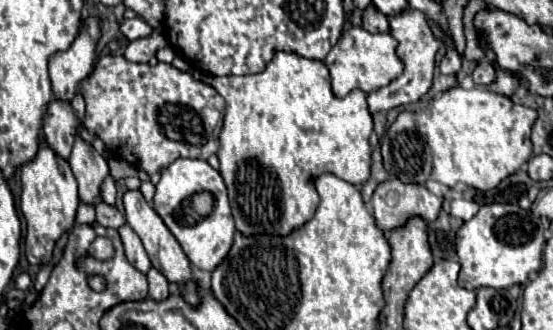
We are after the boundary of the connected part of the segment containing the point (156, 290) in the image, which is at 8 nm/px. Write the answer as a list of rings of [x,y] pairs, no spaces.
[[[154,266],[148,270],[148,294],[150,298],[154,300],[162,300],[166,298],[170,292],[168,292],[168,280],[162,272],[158,272]]]

